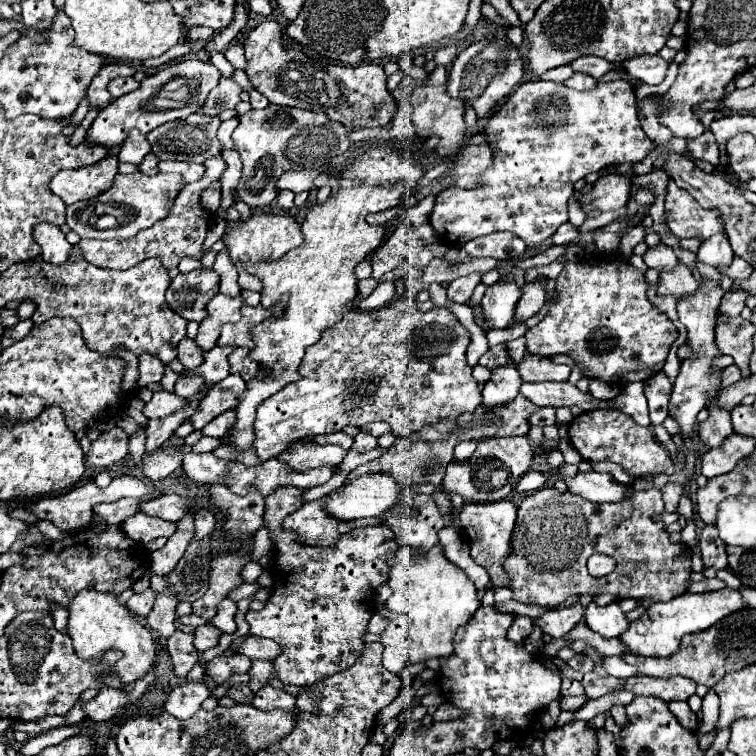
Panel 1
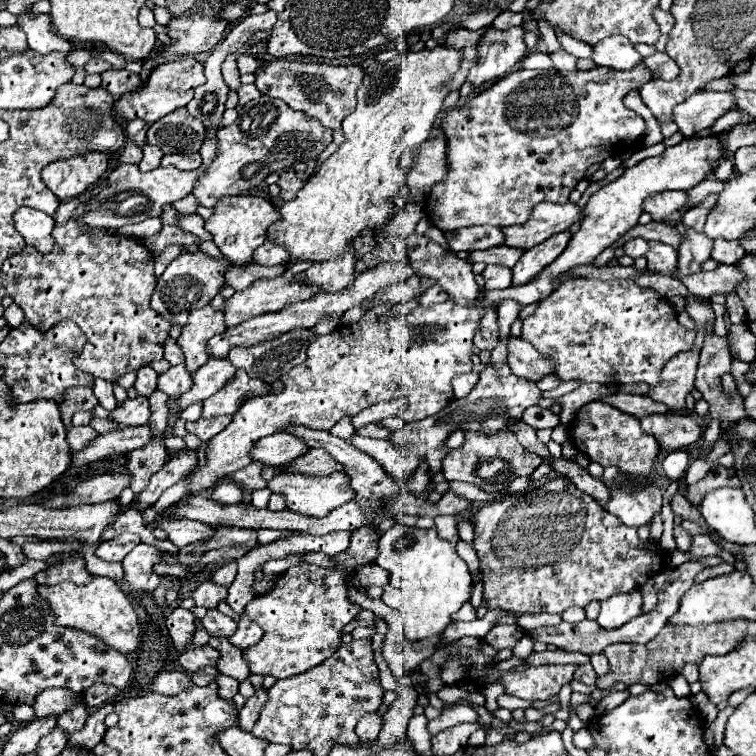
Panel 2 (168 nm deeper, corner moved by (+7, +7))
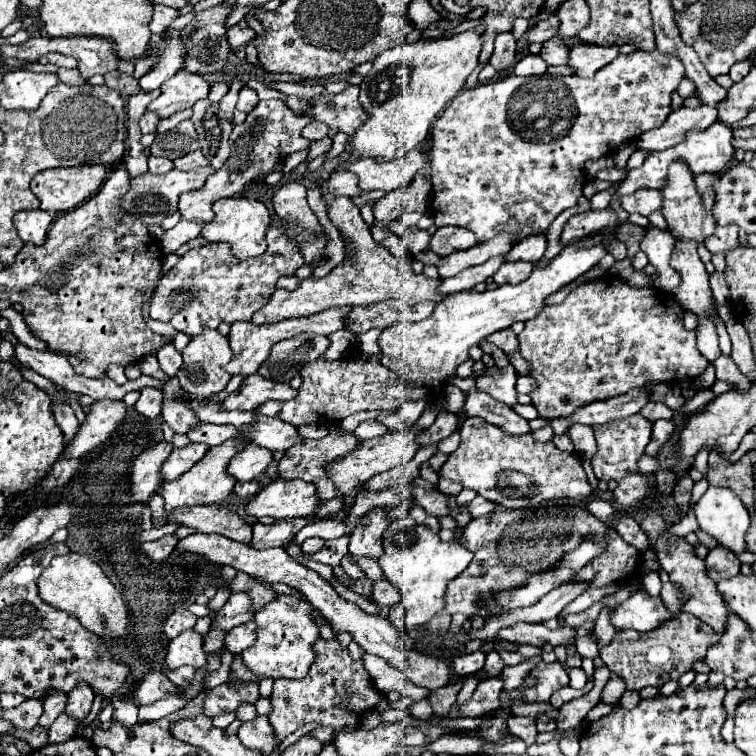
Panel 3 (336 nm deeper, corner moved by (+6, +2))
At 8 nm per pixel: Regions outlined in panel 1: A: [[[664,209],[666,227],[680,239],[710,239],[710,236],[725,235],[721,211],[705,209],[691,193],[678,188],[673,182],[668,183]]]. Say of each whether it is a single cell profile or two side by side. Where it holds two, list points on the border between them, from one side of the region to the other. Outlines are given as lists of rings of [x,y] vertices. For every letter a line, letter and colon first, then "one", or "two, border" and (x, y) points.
A: one

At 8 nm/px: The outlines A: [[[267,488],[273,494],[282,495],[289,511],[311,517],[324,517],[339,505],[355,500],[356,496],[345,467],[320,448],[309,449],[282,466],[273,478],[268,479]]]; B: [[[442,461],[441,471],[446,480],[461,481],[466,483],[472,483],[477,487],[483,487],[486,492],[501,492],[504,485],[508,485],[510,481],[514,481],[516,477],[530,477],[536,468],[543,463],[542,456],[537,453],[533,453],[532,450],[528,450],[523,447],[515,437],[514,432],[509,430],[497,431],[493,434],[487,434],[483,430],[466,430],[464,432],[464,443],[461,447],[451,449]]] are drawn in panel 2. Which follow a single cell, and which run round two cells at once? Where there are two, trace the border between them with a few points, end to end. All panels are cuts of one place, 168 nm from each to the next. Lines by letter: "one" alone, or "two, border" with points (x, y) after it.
A: two, border (278, 470), (319, 474), (327, 474), (335, 470), (344, 472)
B: one

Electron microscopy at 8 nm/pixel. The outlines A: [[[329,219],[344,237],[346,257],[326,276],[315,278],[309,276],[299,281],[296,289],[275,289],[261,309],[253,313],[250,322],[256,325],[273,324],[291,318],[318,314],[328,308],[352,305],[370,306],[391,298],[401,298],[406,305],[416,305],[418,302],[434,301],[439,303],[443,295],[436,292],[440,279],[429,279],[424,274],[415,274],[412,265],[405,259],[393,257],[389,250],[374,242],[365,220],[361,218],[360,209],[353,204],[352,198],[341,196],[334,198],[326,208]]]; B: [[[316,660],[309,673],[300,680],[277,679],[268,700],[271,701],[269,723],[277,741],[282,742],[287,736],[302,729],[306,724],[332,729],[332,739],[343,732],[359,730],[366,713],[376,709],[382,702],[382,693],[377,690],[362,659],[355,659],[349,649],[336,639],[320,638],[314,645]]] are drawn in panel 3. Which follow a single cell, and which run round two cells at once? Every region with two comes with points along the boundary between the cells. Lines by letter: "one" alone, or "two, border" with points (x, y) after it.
A: one
B: one

